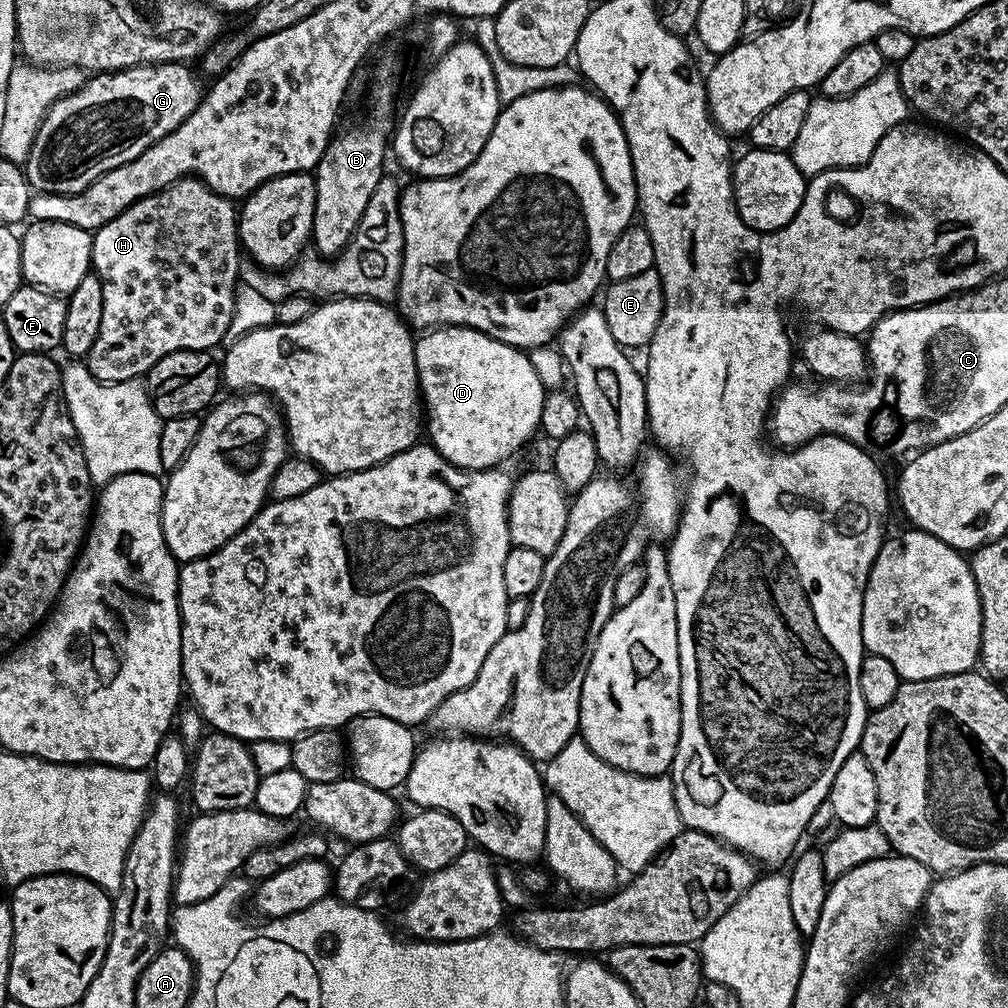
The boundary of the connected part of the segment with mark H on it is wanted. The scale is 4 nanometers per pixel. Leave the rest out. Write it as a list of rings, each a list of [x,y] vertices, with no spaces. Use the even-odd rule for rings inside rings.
[[[185,178],[177,180],[176,183],[171,184],[168,188],[163,188],[161,192],[153,192],[150,196],[143,196],[138,202],[134,202],[126,210],[122,210],[122,214],[118,214],[118,218],[114,218],[110,222],[106,222],[102,227],[96,229],[92,237],[92,262],[91,267],[94,269],[95,275],[99,276],[104,281],[104,289],[102,290],[102,326],[98,326],[98,338],[94,338],[94,346],[88,351],[86,363],[90,374],[96,379],[101,380],[103,384],[117,384],[123,380],[135,380],[143,377],[150,371],[156,363],[162,358],[166,358],[166,354],[174,354],[178,350],[198,350],[199,352],[206,352],[215,349],[215,344],[220,339],[225,339],[228,336],[228,328],[232,324],[232,315],[236,313],[236,290],[238,287],[238,279],[236,275],[240,272],[240,256],[242,257],[242,245],[238,235],[238,208],[229,197],[220,196],[218,193],[212,191],[203,180],[195,178]]]

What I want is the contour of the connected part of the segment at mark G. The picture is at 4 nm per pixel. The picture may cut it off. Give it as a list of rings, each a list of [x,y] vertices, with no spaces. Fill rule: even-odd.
[[[187,63],[154,64],[139,68],[121,68],[118,72],[105,72],[85,79],[77,92],[63,96],[49,110],[34,142],[30,146],[27,164],[23,165],[28,182],[36,192],[59,196],[73,196],[84,192],[98,177],[110,170],[138,158],[152,144],[168,136],[200,105],[202,88],[196,85]]]

